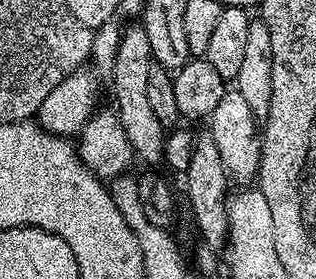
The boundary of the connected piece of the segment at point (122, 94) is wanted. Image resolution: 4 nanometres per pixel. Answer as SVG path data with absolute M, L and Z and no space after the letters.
M129 24L124 27L121 43L115 56L115 64L111 81L113 81L113 98L117 101L115 112L120 115L123 130L127 132L129 143L138 159L145 162L160 163L165 157L166 127L155 116L155 108L151 108L151 96L148 84L151 68L155 65L151 44L148 43L144 25Z

